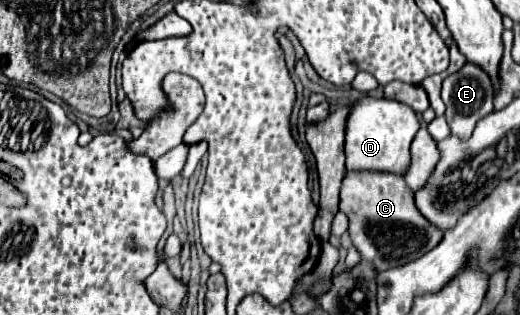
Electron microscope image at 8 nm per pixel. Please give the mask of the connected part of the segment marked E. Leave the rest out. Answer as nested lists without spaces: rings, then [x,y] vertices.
[[[467,62],[459,72],[447,76],[443,80],[443,90],[441,90],[441,98],[447,106],[445,110],[445,118],[447,124],[451,128],[451,134],[467,140],[473,134],[475,124],[485,118],[487,114],[493,112],[493,96],[495,96],[495,88],[491,78],[487,76],[487,72],[483,72],[483,68],[479,68],[477,64]]]

